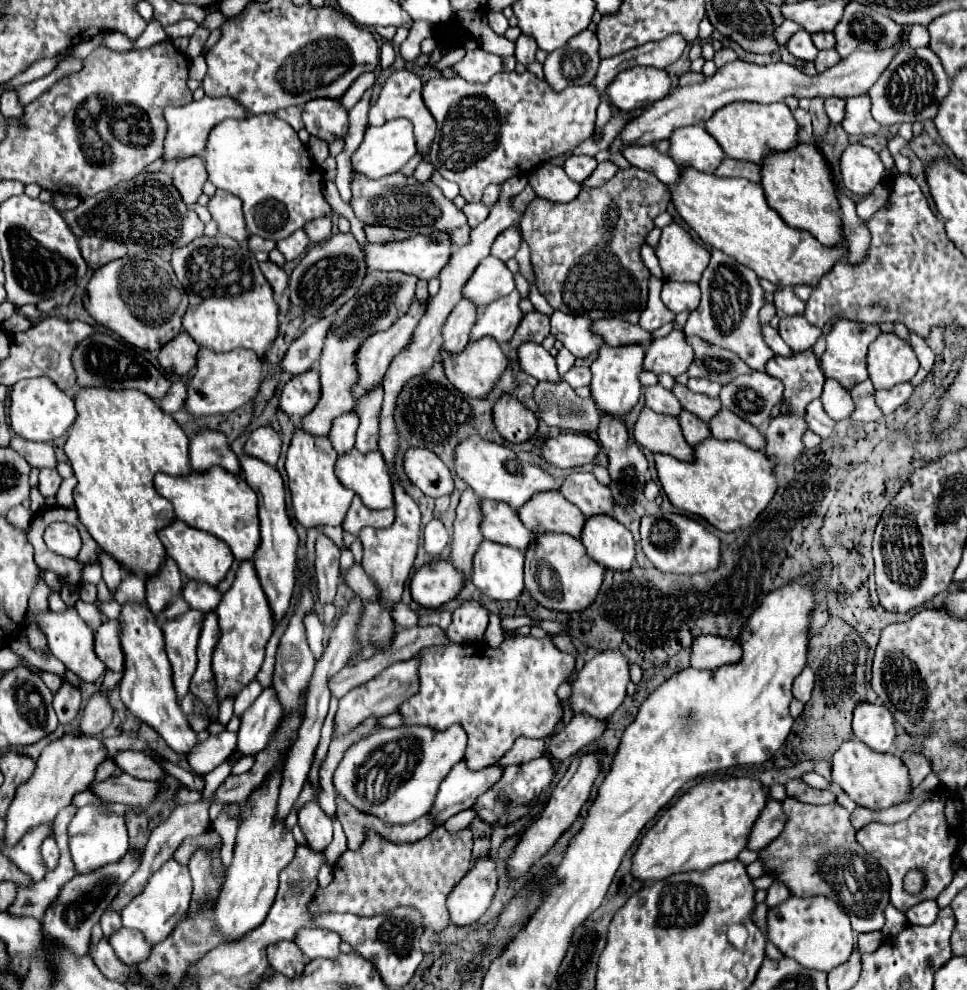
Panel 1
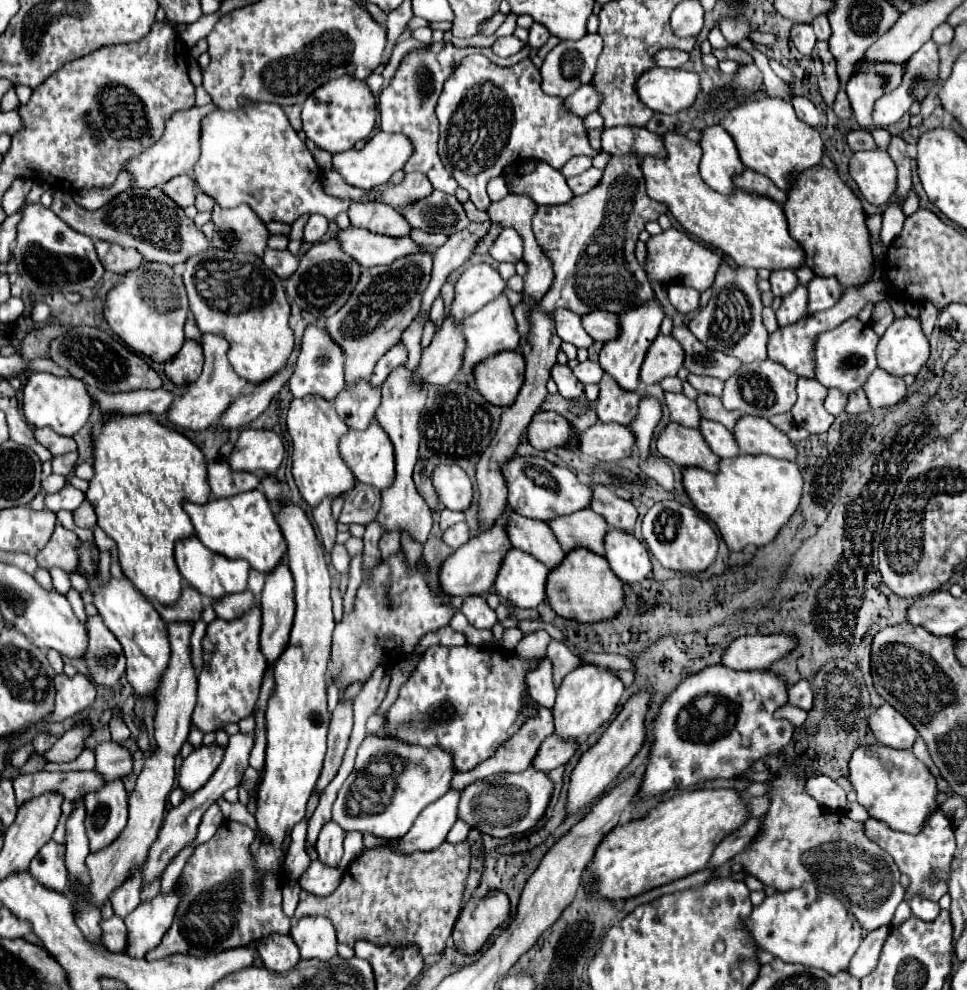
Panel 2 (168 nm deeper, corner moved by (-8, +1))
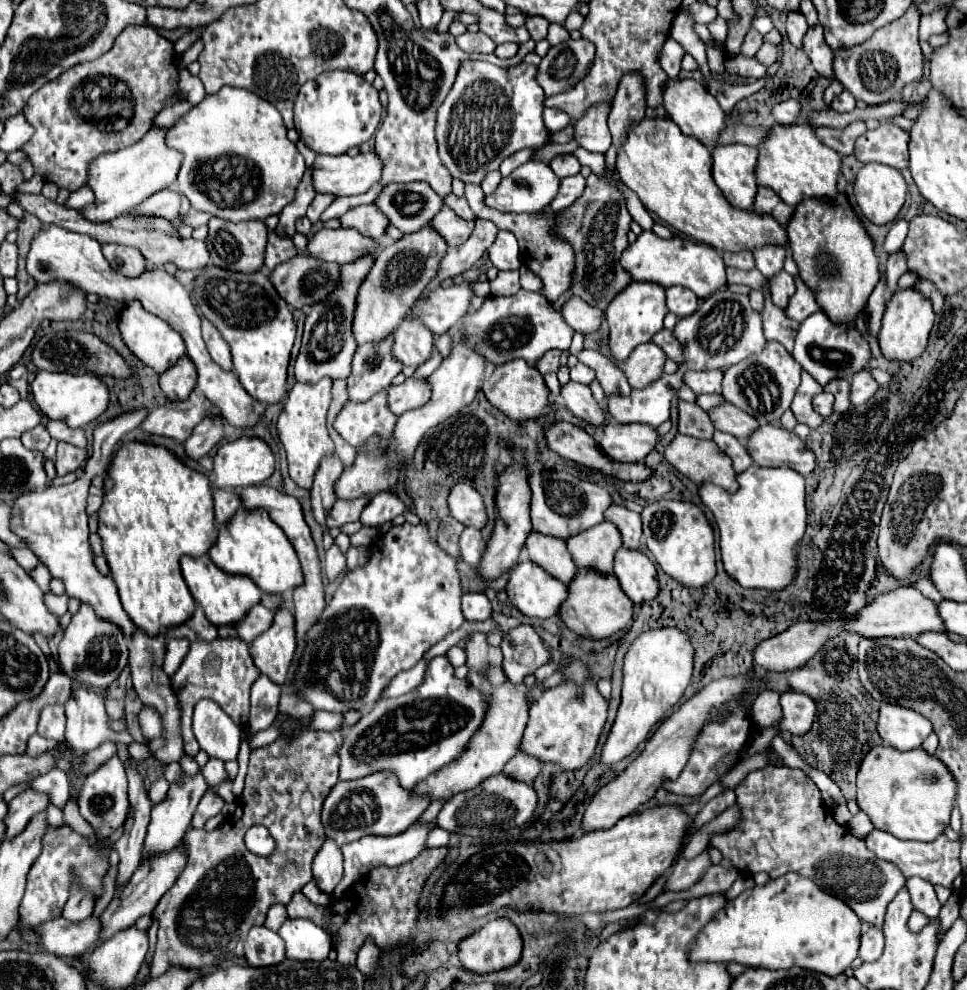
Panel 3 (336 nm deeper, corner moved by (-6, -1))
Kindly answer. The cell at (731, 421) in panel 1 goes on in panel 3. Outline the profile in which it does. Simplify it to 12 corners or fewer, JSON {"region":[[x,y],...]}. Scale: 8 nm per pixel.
{"region":[[759,425],[745,447],[755,465],[809,475],[815,455],[791,431]]}

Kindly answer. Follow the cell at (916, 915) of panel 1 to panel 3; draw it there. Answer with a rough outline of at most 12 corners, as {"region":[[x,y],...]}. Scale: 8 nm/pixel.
{"region":[[921,877],[907,879],[911,903],[935,919],[941,903],[935,889]]}

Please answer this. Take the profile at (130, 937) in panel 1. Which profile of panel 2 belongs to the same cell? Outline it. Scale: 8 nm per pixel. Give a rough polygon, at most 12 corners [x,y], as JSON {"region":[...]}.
{"region":[[117,915],[101,919],[103,947],[119,953],[127,945],[127,927]]}

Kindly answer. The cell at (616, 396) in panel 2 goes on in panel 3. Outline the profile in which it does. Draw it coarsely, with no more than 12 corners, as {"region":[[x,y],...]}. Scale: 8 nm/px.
{"region":[[599,351],[577,357],[597,373],[605,397],[629,395],[625,373]]}

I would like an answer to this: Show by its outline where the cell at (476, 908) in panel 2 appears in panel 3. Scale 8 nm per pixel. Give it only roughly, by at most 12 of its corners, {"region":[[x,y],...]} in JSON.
{"region":[[507,917],[459,943],[457,957],[473,973],[515,965],[523,941]]}

